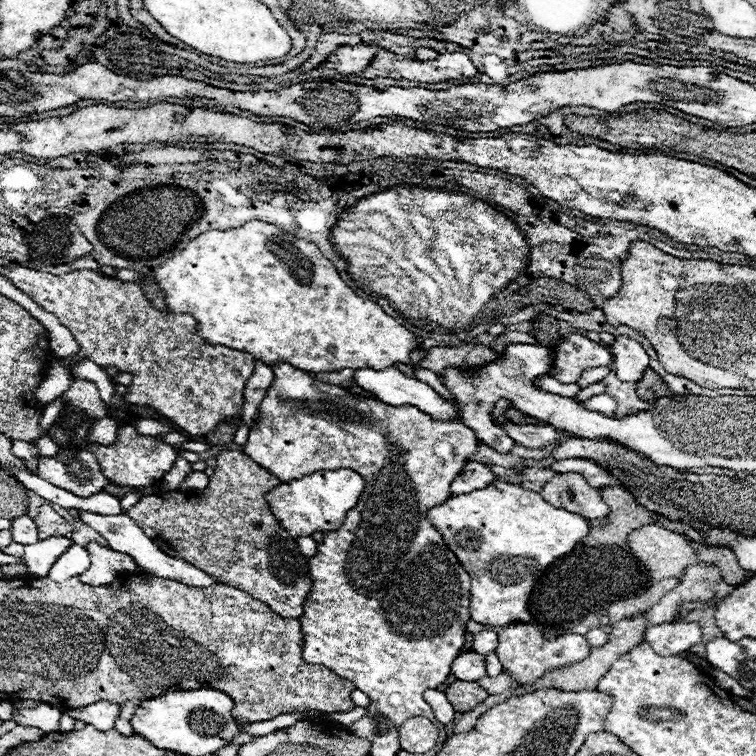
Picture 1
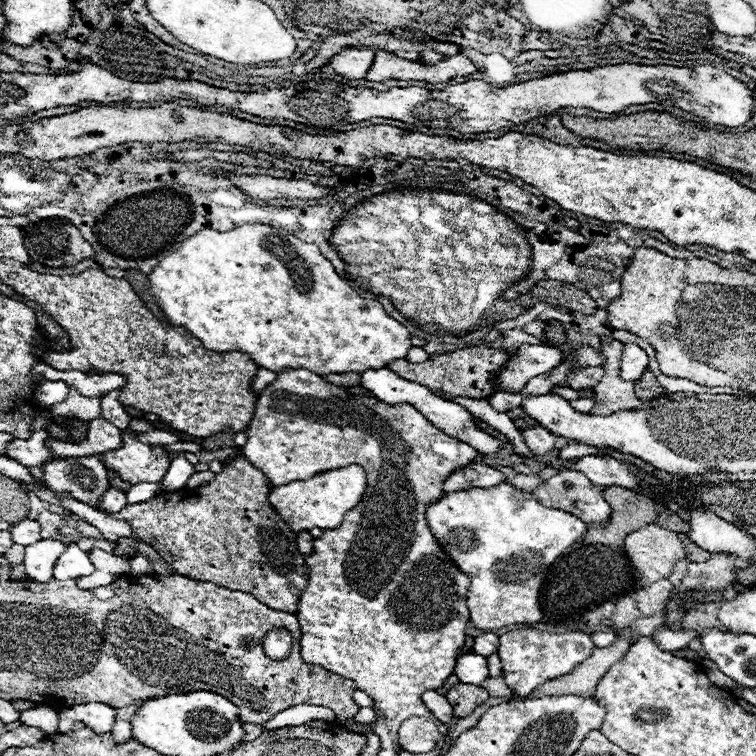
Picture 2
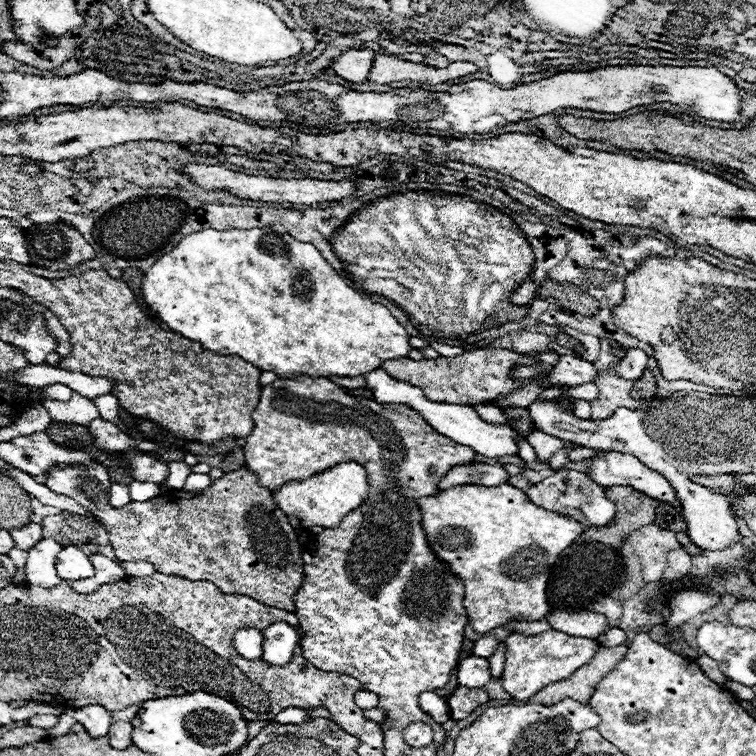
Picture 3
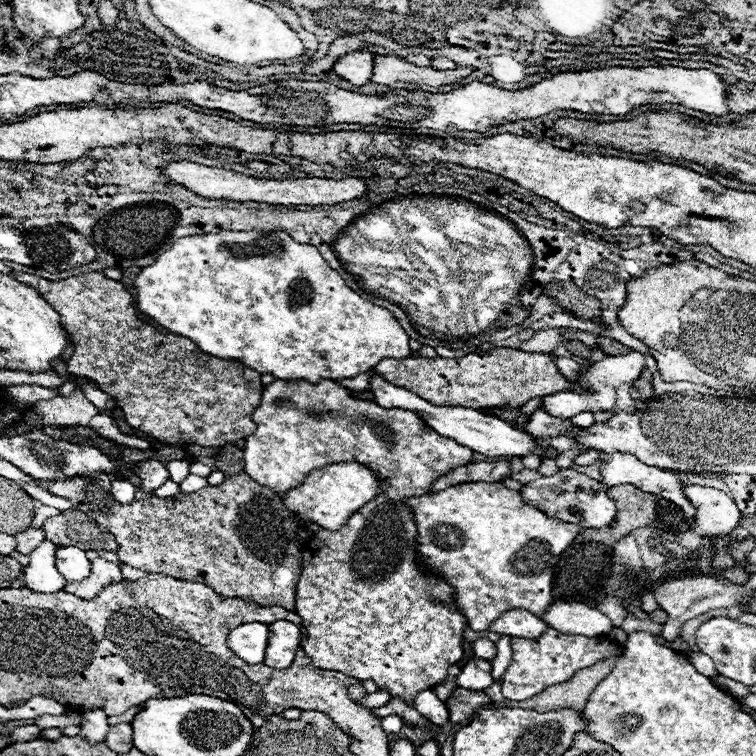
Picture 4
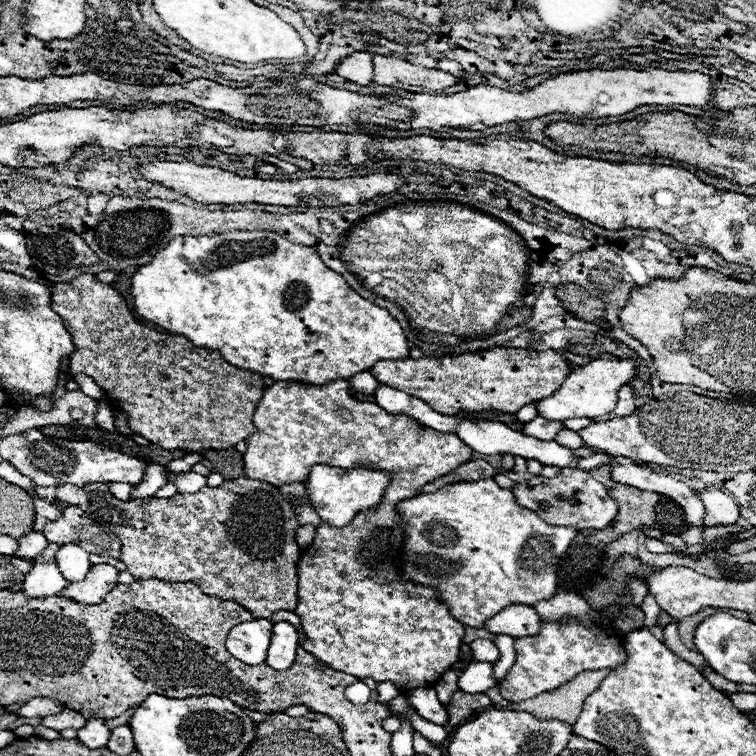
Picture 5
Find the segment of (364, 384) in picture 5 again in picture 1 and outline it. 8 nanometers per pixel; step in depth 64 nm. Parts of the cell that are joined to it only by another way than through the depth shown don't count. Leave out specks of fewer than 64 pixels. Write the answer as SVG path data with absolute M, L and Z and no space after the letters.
M344 368L344 370L338 370L338 372L316 372L312 376L318 378L318 380L322 380L322 382L326 382L326 384L338 384L338 386L342 386L344 382L352 382L354 370Z

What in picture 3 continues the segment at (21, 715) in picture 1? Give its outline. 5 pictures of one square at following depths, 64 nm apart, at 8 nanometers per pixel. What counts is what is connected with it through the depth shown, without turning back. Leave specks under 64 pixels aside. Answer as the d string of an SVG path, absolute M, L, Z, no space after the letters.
M36 714L32 718L28 718L28 724L30 726L36 726L36 728L44 728L44 730L50 730L58 724L58 716L52 716L52 714Z

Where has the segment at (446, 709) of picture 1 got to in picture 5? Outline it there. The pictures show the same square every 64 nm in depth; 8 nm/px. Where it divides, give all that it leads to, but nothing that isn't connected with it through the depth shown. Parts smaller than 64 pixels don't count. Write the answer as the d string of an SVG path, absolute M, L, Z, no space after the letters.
M422 688L422 690L412 690L412 694L406 694L406 700L412 702L414 710L434 722L434 724L442 724L446 726L448 724L448 712L444 708L444 704L438 700L434 688Z

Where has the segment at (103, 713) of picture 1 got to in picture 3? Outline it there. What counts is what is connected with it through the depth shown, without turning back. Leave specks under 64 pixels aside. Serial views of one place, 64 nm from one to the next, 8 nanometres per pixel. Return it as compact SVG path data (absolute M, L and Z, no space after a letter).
M90 704L90 706L82 706L82 708L68 708L60 716L60 724L56 728L48 730L48 736L66 734L74 722L80 722L86 728L86 732L90 732L90 736L94 736L94 738L106 736L112 726L112 712L100 704Z

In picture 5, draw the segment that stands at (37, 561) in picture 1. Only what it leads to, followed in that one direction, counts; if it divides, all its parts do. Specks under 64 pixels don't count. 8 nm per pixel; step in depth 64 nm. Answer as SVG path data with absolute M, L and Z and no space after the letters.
M32 562L30 572L24 578L24 592L30 594L30 598L38 596L50 596L50 594L60 594L68 582L62 578L58 566L54 562Z

